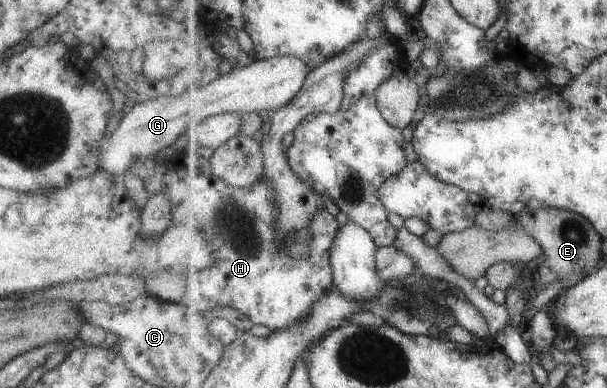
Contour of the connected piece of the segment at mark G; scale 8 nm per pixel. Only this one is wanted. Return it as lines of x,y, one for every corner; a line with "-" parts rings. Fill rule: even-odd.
296,56
254,59
247,66
224,69
218,78
196,91
187,90
177,96
160,96
134,104
122,116
116,129
111,134
104,133
99,141
99,169
115,176
122,175
132,162
153,156
166,146
180,144
181,133
187,131
188,127
196,127
207,117
222,112
243,114
267,111
271,114
297,96
313,69
312,63

